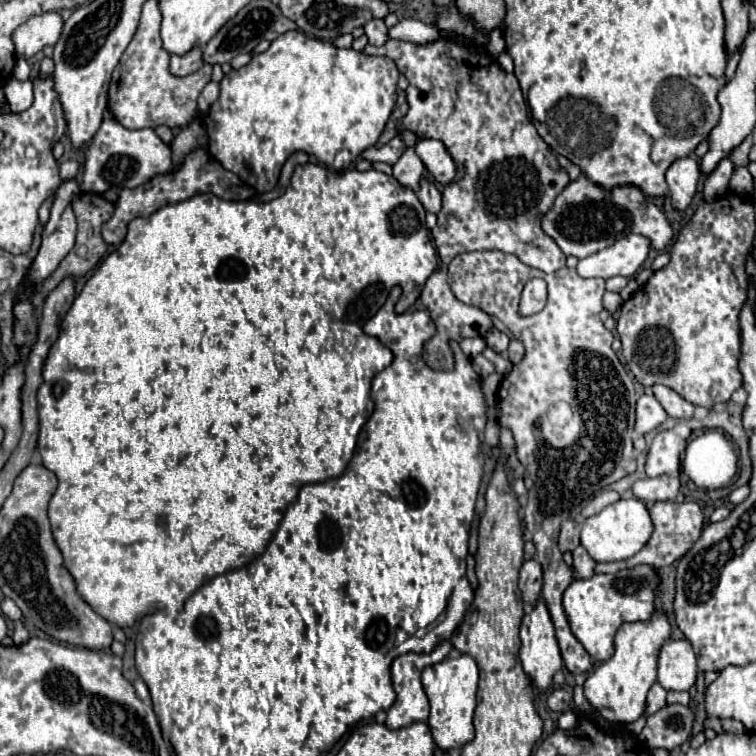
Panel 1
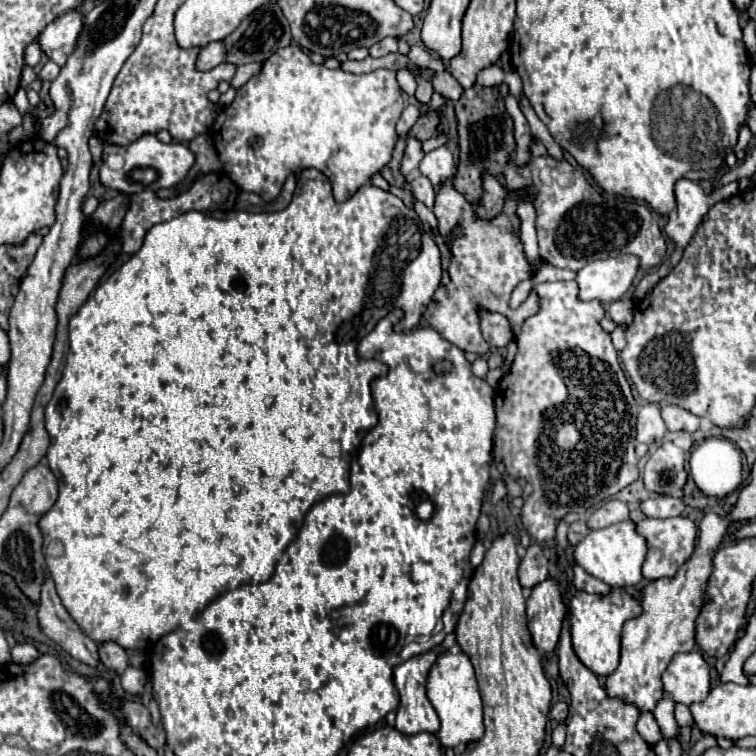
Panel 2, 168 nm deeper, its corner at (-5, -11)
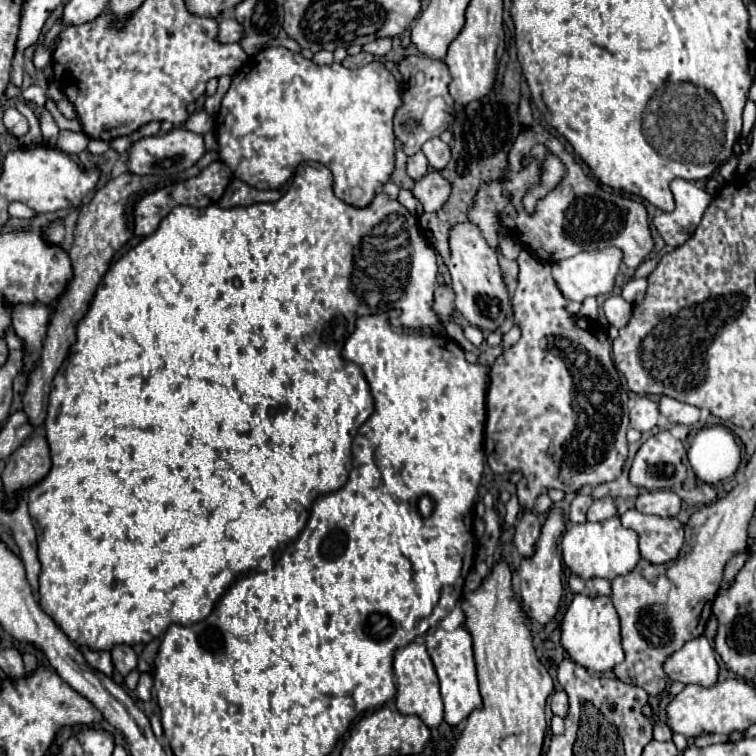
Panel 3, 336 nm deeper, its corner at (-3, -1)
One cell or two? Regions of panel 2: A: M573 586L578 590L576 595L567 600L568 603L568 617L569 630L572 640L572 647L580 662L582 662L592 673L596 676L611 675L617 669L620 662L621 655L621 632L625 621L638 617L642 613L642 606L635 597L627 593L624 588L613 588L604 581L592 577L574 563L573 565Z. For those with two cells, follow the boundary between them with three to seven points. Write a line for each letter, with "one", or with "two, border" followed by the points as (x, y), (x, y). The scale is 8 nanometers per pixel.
A: two, border (613, 588), (607, 594), (590, 593), (585, 590), (578, 591)

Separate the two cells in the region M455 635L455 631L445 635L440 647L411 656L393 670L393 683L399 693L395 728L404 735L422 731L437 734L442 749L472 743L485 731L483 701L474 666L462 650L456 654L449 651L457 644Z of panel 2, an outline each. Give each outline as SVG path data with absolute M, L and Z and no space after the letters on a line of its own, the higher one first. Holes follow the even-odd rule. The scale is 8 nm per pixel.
M455 631L445 635L444 642L440 647L424 654L411 656L411 659L407 659L407 661L403 661L394 667L393 683L399 693L399 706L396 710L395 728L400 733L414 735L415 733L427 731L427 733L438 734L441 727L440 719L427 697L427 680L432 664L436 661L438 655L442 652L449 651L457 644L455 635Z
M462 650L459 653L446 651L438 655L432 664L427 680L427 697L440 719L440 730L437 737L445 748L454 748L459 744L472 743L482 737L483 701L477 683L475 669L470 658Z

